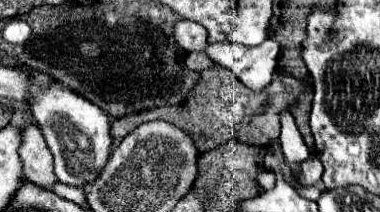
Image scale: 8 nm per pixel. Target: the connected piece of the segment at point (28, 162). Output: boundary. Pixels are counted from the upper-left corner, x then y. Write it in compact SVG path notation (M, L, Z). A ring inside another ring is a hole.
M25 123L21 129L23 141L19 147L19 157L23 161L23 173L29 181L33 181L39 187L51 189L51 185L57 181L53 173L53 155L37 129L35 123Z

